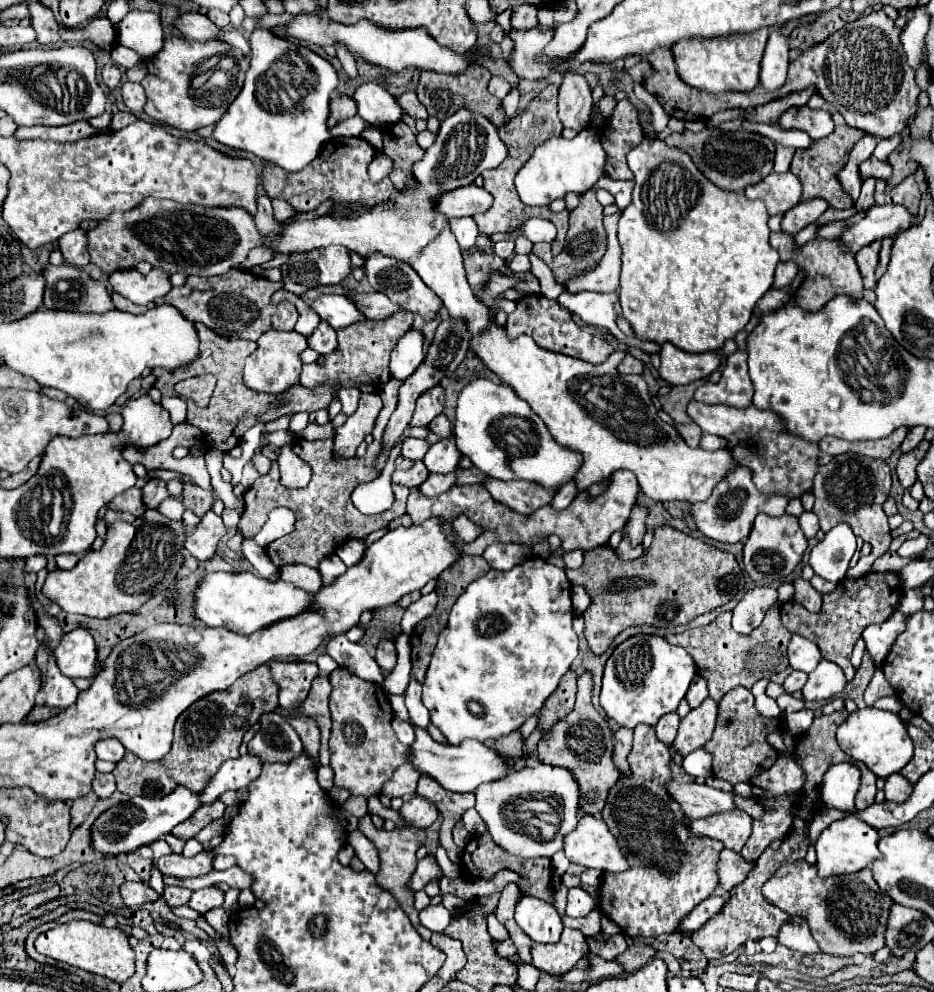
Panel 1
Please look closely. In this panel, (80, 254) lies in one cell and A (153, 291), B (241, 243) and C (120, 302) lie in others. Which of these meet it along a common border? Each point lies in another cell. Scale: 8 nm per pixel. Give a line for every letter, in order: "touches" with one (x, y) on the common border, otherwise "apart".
A: apart
B: touches (87, 246)
C: apart

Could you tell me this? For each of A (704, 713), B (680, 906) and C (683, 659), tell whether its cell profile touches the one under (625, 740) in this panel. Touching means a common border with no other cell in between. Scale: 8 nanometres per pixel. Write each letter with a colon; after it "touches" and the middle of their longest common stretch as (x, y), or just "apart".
A: apart
B: touches (627, 757)
C: touches (624, 726)

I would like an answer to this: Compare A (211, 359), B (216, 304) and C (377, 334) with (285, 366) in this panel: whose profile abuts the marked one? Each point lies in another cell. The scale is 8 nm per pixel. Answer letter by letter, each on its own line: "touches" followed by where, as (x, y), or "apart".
A: touches (259, 390)
B: touches (273, 329)
C: touches (300, 373)

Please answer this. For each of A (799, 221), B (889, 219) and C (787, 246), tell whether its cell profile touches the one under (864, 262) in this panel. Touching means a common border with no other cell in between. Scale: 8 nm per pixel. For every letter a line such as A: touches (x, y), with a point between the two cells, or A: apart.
A: apart
B: touches (867, 244)
C: touches (859, 272)

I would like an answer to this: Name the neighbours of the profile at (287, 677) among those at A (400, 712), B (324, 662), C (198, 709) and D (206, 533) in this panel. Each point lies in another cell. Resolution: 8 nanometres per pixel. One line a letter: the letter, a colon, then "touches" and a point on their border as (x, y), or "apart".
A: apart
B: touches (317, 668)
C: touches (276, 683)
D: apart

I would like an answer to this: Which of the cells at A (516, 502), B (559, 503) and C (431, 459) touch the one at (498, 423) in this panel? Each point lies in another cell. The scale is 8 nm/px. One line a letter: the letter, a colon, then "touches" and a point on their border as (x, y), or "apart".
A: touches (524, 480)
B: touches (565, 484)
C: touches (455, 444)

